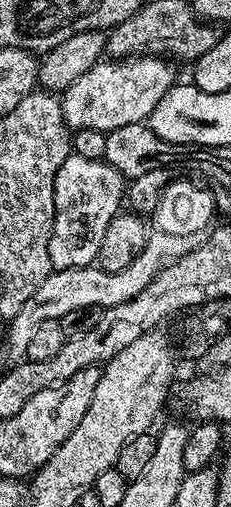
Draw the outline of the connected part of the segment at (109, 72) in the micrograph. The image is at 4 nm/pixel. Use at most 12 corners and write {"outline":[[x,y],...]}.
{"outline":[[158,55],[95,63],[59,96],[73,132],[145,122],[177,82]]}

